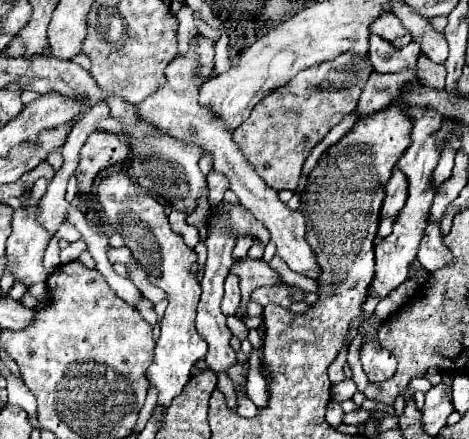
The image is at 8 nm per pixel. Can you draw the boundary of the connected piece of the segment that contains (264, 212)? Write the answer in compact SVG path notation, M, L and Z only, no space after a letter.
M195 48L189 50L187 56L179 56L177 60L173 60L167 70L165 70L165 84L151 96L147 96L141 104L135 106L135 116L143 122L151 122L151 126L157 126L161 132L171 134L173 138L187 138L187 142L199 142L203 146L205 152L213 154L213 168L223 172L229 182L231 182L231 190L239 196L241 204L251 210L251 214L263 222L263 226L271 232L271 242L277 246L277 254L287 262L287 266L297 272L303 274L311 280L319 280L321 278L321 266L311 250L311 246L305 240L305 218L299 210L289 210L277 196L275 190L271 190L261 178L259 174L255 174L255 170L249 166L249 162L243 158L239 146L235 146L233 136L229 130L223 130L223 126L219 126L219 122L215 122L215 118L211 118L211 114L207 114L207 110L199 110L199 102L197 102L197 92L201 86L201 80L195 78Z

